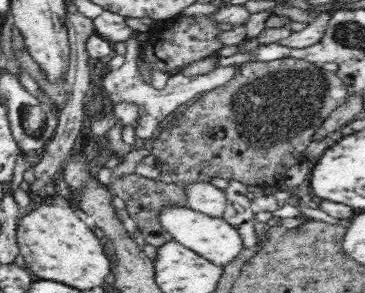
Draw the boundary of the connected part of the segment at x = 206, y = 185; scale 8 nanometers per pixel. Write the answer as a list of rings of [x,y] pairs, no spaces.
[[[192,182],[182,188],[187,206],[211,217],[223,218],[228,197],[226,191],[211,182]]]

